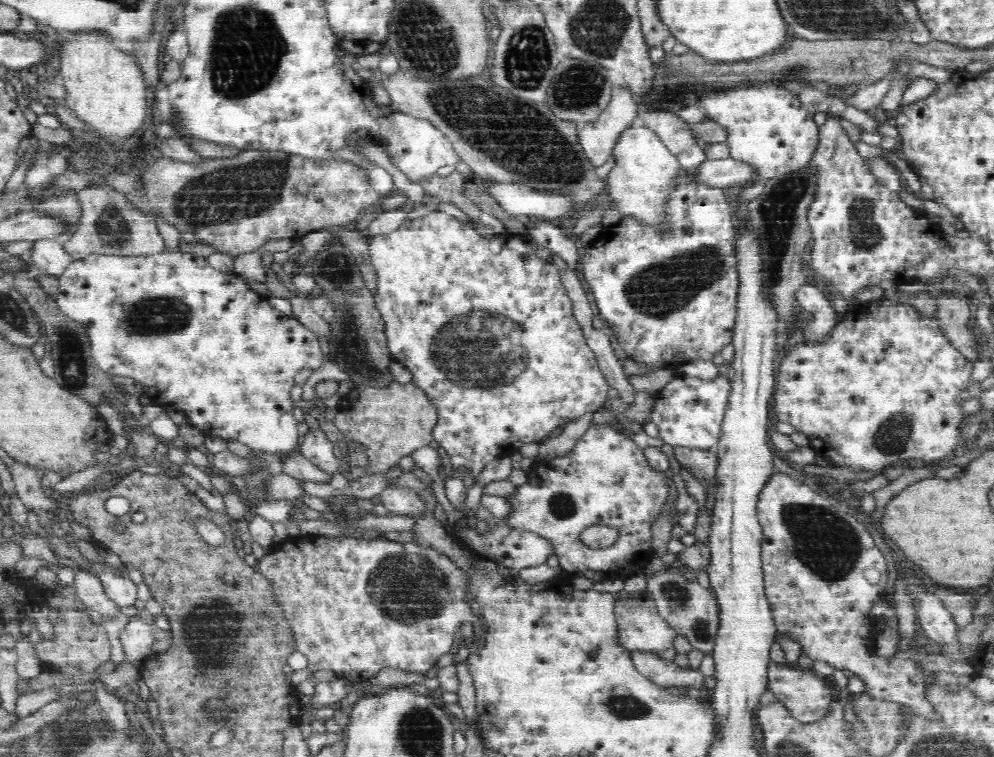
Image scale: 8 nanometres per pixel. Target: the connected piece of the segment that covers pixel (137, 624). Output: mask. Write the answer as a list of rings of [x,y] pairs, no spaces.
[[[140,616],[129,619],[127,625],[121,629],[119,638],[125,653],[125,660],[137,667],[149,660],[153,654],[151,646],[156,640],[154,632]]]

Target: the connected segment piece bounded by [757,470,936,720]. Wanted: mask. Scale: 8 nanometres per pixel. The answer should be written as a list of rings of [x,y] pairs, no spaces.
[[[774,471],[772,476],[769,476],[767,483],[761,488],[759,497],[757,498],[757,517],[759,518],[759,524],[763,529],[763,542],[761,545],[761,561],[763,566],[764,575],[764,590],[768,597],[768,602],[771,604],[772,617],[774,617],[776,623],[776,638],[782,634],[794,639],[798,644],[802,653],[811,658],[814,661],[822,660],[827,662],[835,669],[847,669],[850,672],[857,675],[864,682],[864,692],[869,694],[876,700],[884,700],[888,702],[894,702],[898,704],[905,704],[910,706],[911,712],[916,715],[931,716],[932,720],[936,720],[936,715],[933,713],[933,707],[924,698],[924,679],[925,674],[923,670],[917,666],[914,659],[902,659],[891,657],[880,657],[873,649],[872,643],[868,640],[870,636],[870,630],[876,626],[878,619],[872,615],[872,603],[878,599],[884,599],[886,593],[886,583],[888,582],[888,566],[886,565],[886,558],[882,555],[882,552],[876,546],[876,542],[872,539],[872,536],[867,532],[867,529],[863,524],[858,522],[854,516],[848,513],[848,510],[840,507],[834,502],[828,502],[824,498],[824,494],[818,494],[818,491],[810,490],[808,485],[800,484],[796,482],[794,478],[786,476],[786,474],[780,474],[780,471]]]

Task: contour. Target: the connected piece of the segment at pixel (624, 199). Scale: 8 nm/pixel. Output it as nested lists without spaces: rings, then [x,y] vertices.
[[[645,126],[630,127],[622,132],[612,155],[615,166],[607,175],[608,198],[613,200],[613,204],[625,218],[639,220],[649,228],[664,228],[668,199],[677,188],[676,176],[679,176],[682,169],[679,160],[660,137]]]

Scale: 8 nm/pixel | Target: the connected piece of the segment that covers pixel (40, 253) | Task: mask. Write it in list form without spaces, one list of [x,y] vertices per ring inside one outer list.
[[[44,238],[34,241],[31,248],[31,263],[41,273],[59,277],[73,258],[66,252],[62,239]]]

